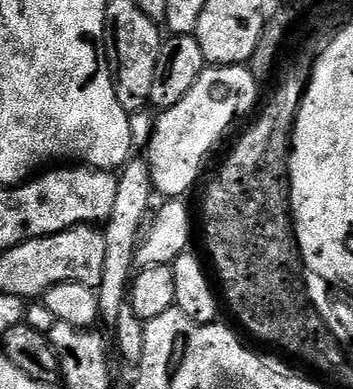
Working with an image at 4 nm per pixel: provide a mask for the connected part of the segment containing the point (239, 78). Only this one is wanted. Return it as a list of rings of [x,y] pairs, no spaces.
[[[218,65],[215,67],[205,67],[202,71],[202,75],[198,75],[198,83],[194,83],[194,87],[190,87],[190,91],[181,99],[180,102],[174,103],[174,107],[163,110],[156,118],[156,126],[154,127],[152,140],[149,142],[146,148],[146,159],[148,163],[152,166],[152,184],[154,186],[155,192],[157,194],[161,193],[161,198],[164,199],[180,199],[185,195],[183,193],[188,193],[196,185],[196,180],[200,177],[200,172],[204,169],[204,160],[212,153],[212,148],[223,139],[224,136],[228,133],[228,128],[235,123],[239,117],[244,117],[252,108],[255,110],[256,105],[256,96],[260,93],[261,86],[255,79],[254,74],[249,69],[248,65]]]

